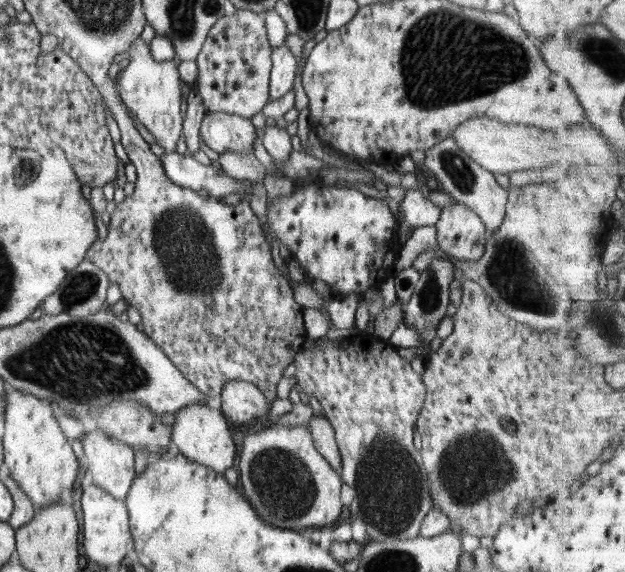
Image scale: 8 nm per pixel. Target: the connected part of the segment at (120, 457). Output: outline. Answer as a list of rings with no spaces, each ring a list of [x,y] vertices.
[[[97,429],[89,433],[84,432],[82,444],[86,460],[88,460],[88,471],[82,480],[82,488],[85,489],[95,484],[112,497],[124,501],[132,487],[134,478],[137,476],[134,468],[134,450],[126,442],[122,442],[118,438],[110,438],[102,430]]]

